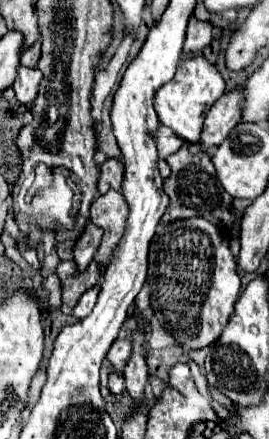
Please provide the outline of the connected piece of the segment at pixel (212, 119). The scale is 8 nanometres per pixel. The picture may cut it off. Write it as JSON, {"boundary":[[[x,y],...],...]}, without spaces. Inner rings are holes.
{"boundary":[[[241,87],[215,101],[215,105],[209,109],[205,117],[199,149],[209,151],[211,147],[223,143],[223,139],[229,135],[229,129],[233,129],[241,119],[241,103],[243,103]]]}

